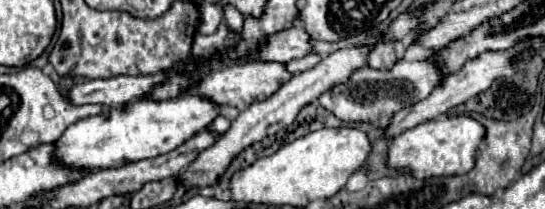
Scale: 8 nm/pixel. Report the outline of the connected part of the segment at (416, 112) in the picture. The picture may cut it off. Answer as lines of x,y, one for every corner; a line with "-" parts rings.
481,54
481,58
477,58
477,62
469,62
469,66
465,66
465,70
461,70
461,74
453,74
453,76
445,78
445,82
439,84
425,100
395,112
389,120
389,126
385,128
385,138
395,138
401,132
405,132
409,128
415,128
417,124
421,124
425,120
435,120
437,116
449,112
451,108
455,108
459,104
465,104
469,98
473,98
479,92
487,90
491,86
493,78
511,76
513,70
515,70
515,62
509,62
509,54

